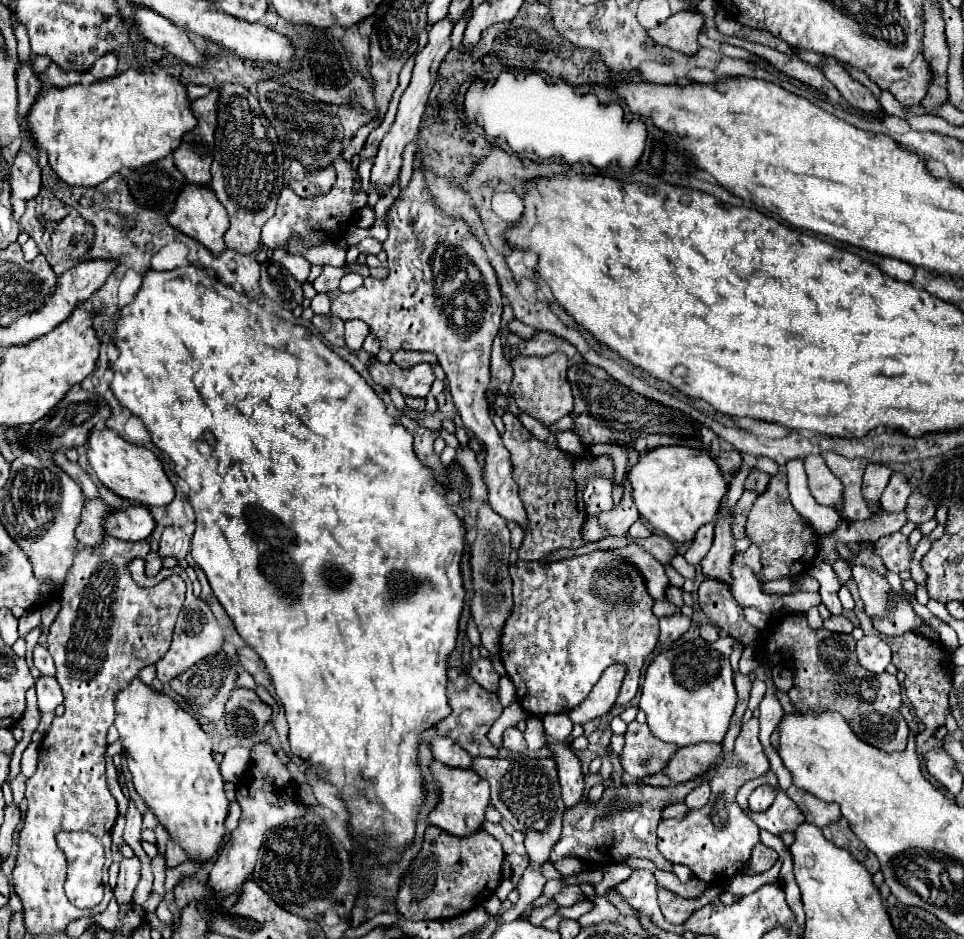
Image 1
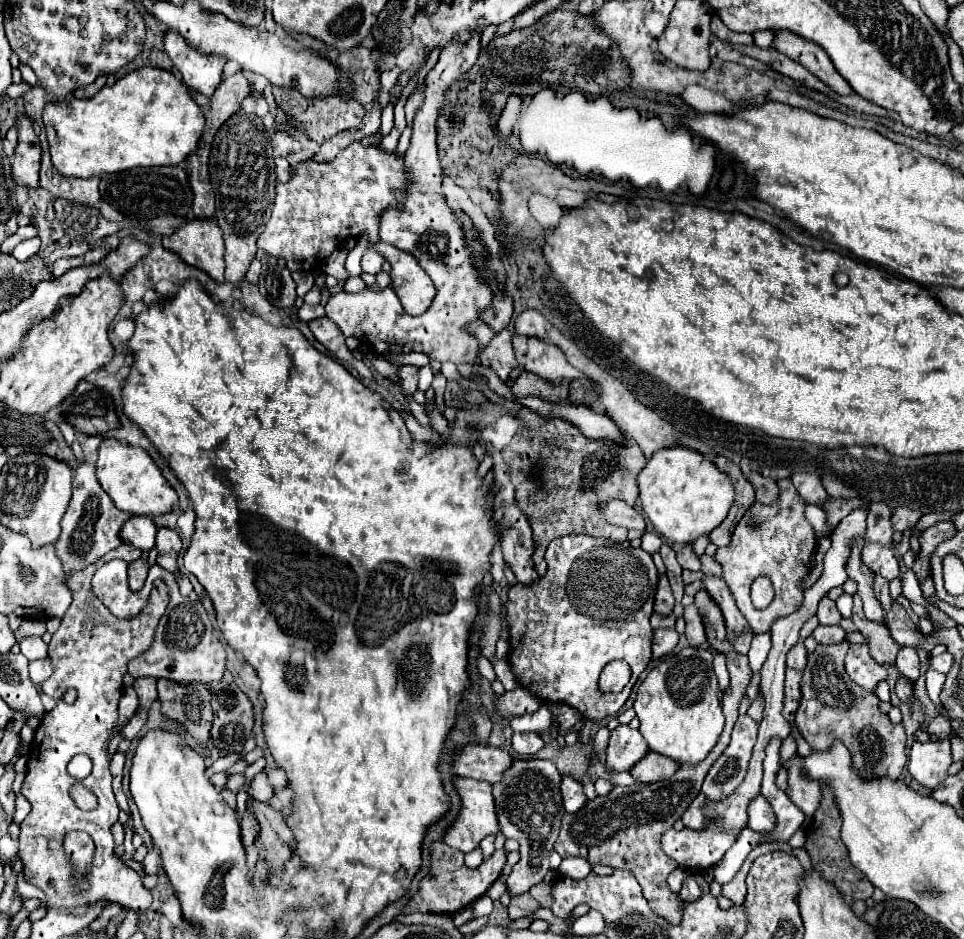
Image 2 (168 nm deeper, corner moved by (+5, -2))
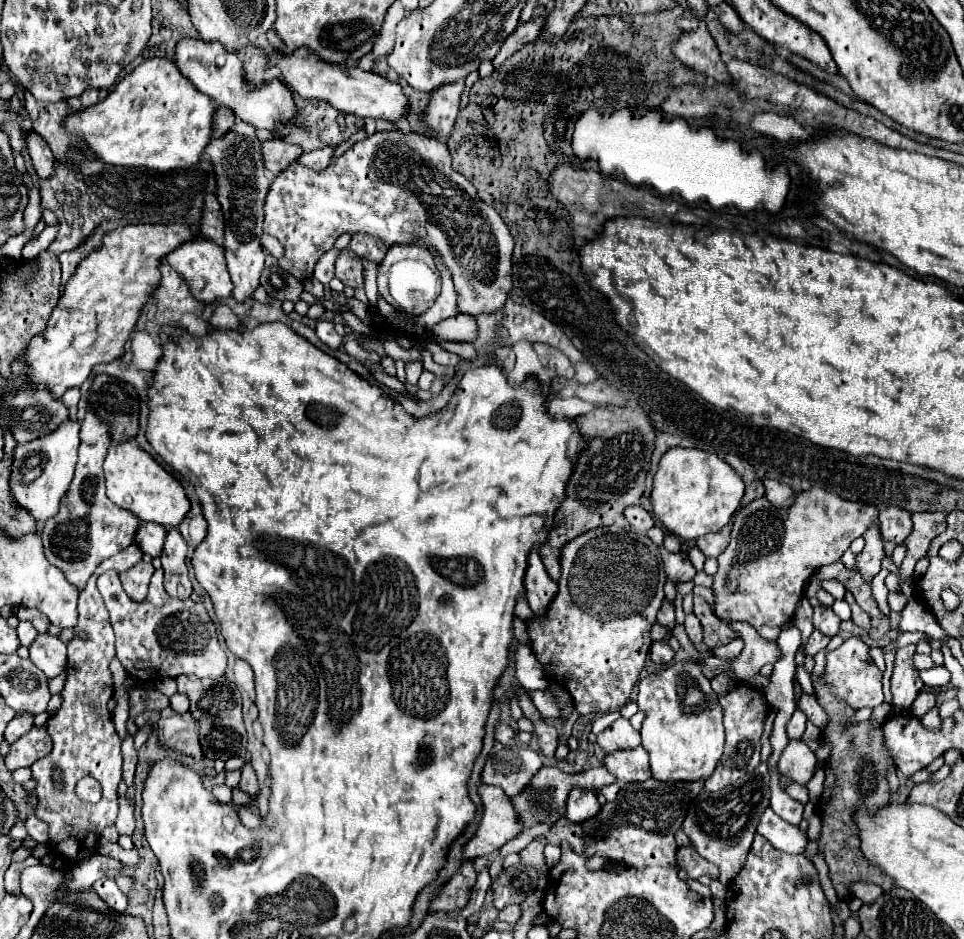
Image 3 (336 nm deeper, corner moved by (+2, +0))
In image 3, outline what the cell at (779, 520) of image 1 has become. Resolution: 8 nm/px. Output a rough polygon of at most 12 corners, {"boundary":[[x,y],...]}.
{"boundary":[[818,486],[736,512],[714,612],[776,640],[876,508]]}

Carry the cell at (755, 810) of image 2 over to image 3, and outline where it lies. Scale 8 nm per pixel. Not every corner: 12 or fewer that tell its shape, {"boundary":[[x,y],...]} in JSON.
{"boundary":[[770,808],[760,818],[762,834],[776,850],[804,854],[806,832]]}

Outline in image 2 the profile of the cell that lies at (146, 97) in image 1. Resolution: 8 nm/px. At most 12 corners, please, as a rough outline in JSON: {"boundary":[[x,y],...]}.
{"boundary":[[171,72],[49,102],[69,178],[179,164],[205,126]]}

